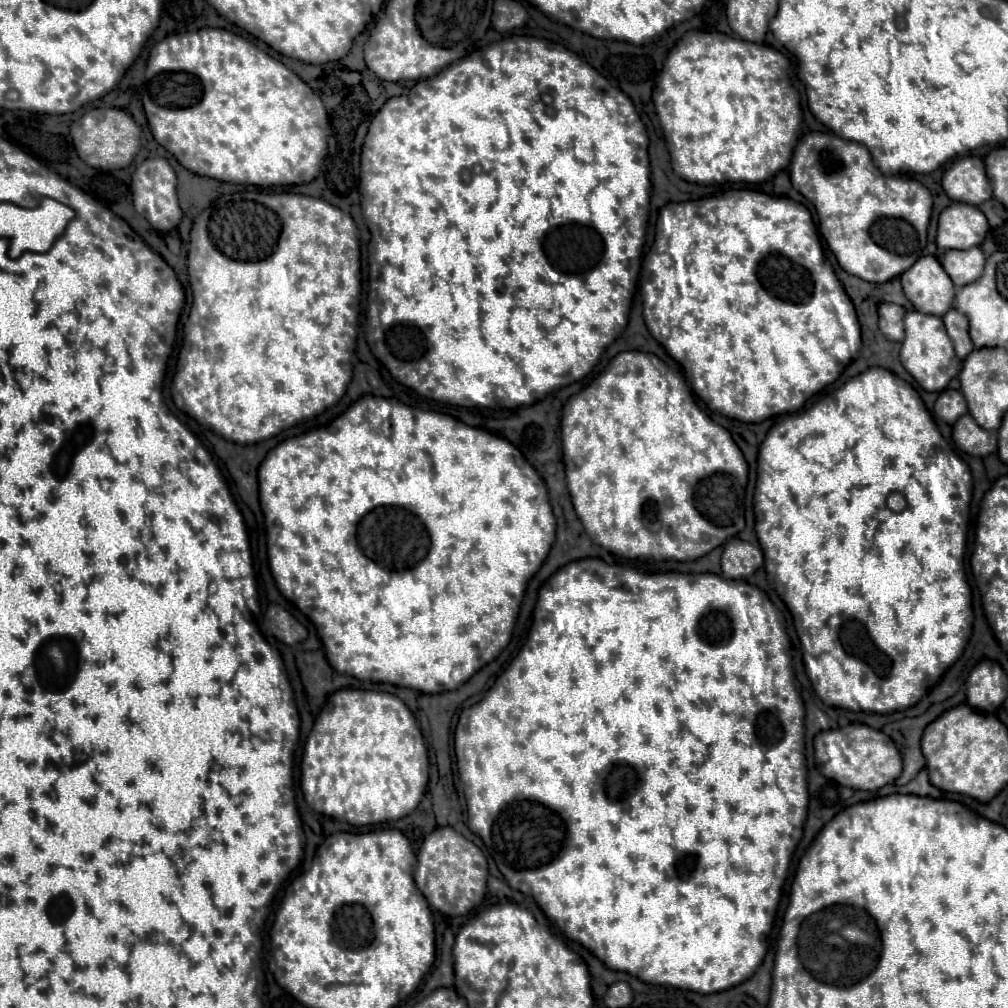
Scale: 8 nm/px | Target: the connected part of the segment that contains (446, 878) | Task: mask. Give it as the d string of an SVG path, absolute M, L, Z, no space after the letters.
M452 826L436 828L422 842L418 852L418 866L414 872L416 886L426 896L428 904L442 914L460 916L470 912L476 904L482 902L486 894L488 862L482 850L466 840Z

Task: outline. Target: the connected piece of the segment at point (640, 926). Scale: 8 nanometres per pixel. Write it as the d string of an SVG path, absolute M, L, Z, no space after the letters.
M584 558L584 560L574 560L554 572L544 586L538 590L538 604L534 608L532 630L530 630L526 646L523 646L518 655L492 686L492 692L488 690L486 696L474 704L472 708L462 710L456 732L454 732L454 750L456 750L456 760L460 756L458 764L458 776L460 784L464 790L466 798L466 808L468 808L468 826L472 832L476 832L486 848L490 850L498 870L504 874L506 882L520 890L522 894L532 894L532 898L538 902L542 911L570 940L580 942L584 948L594 952L608 968L628 972L642 982L648 984L662 984L662 986L674 986L680 990L694 990L700 994L712 994L712 992L722 992L726 988L732 988L746 978L754 974L754 970L760 966L766 954L766 936L772 930L772 920L774 912L780 900L780 888L786 880L788 864L790 858L802 838L802 826L806 820L808 812L808 788L807 788L807 768L804 756L804 704L798 688L794 684L794 676L784 676L784 672L776 672L776 664L790 666L790 644L786 630L780 620L780 612L774 608L770 598L766 594L760 596L760 590L748 582L742 580L728 580L718 574L682 574L682 572L638 572L634 568L624 568L624 566L612 566L602 562L602 572L600 572L600 558Z

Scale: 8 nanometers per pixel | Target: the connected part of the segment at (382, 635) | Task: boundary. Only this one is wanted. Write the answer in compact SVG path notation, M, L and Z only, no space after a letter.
M362 396L326 427L294 436L268 452L258 470L260 504L268 532L268 560L278 590L296 604L316 626L328 662L336 672L358 680L388 682L424 694L456 690L484 664L494 660L510 642L526 582L540 568L556 536L556 518L548 502L544 480L536 476L517 447L483 428L468 426L454 416L418 410L396 398Z

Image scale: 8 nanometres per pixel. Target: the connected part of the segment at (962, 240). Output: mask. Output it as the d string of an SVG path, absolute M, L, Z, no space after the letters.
M954 202L942 210L938 218L936 244L942 250L964 250L980 246L988 232L988 222L984 212L972 204Z

